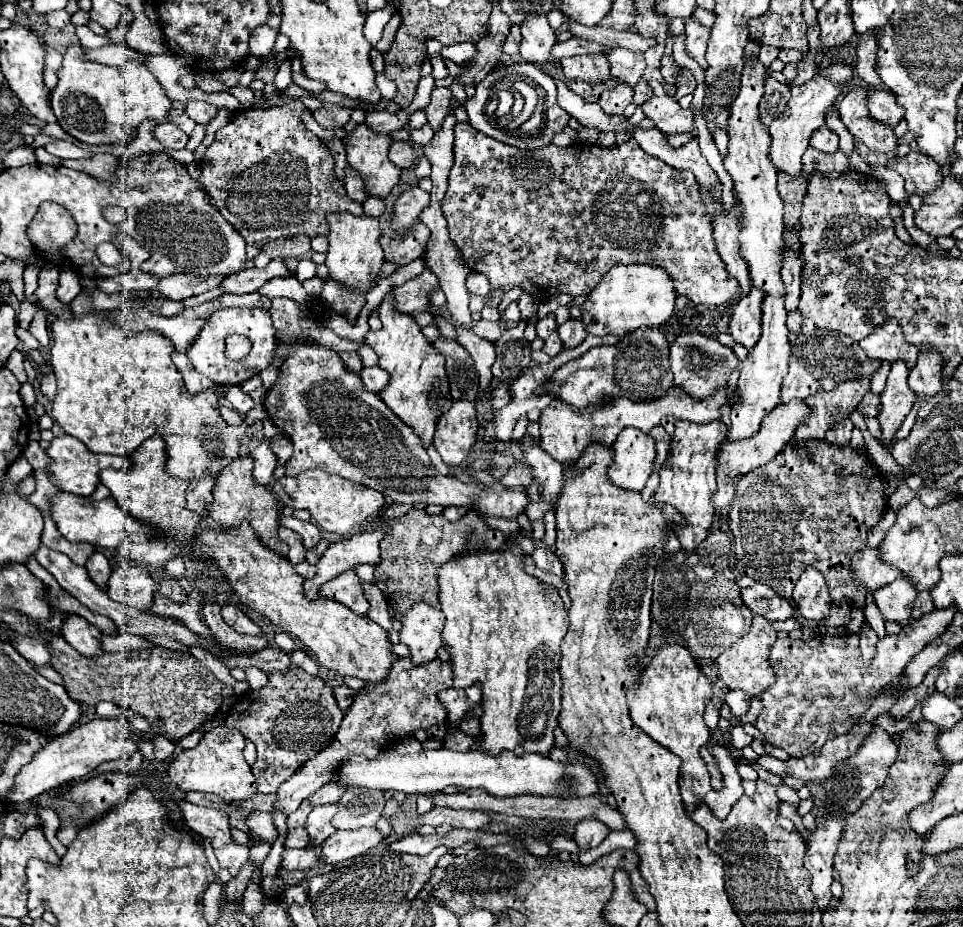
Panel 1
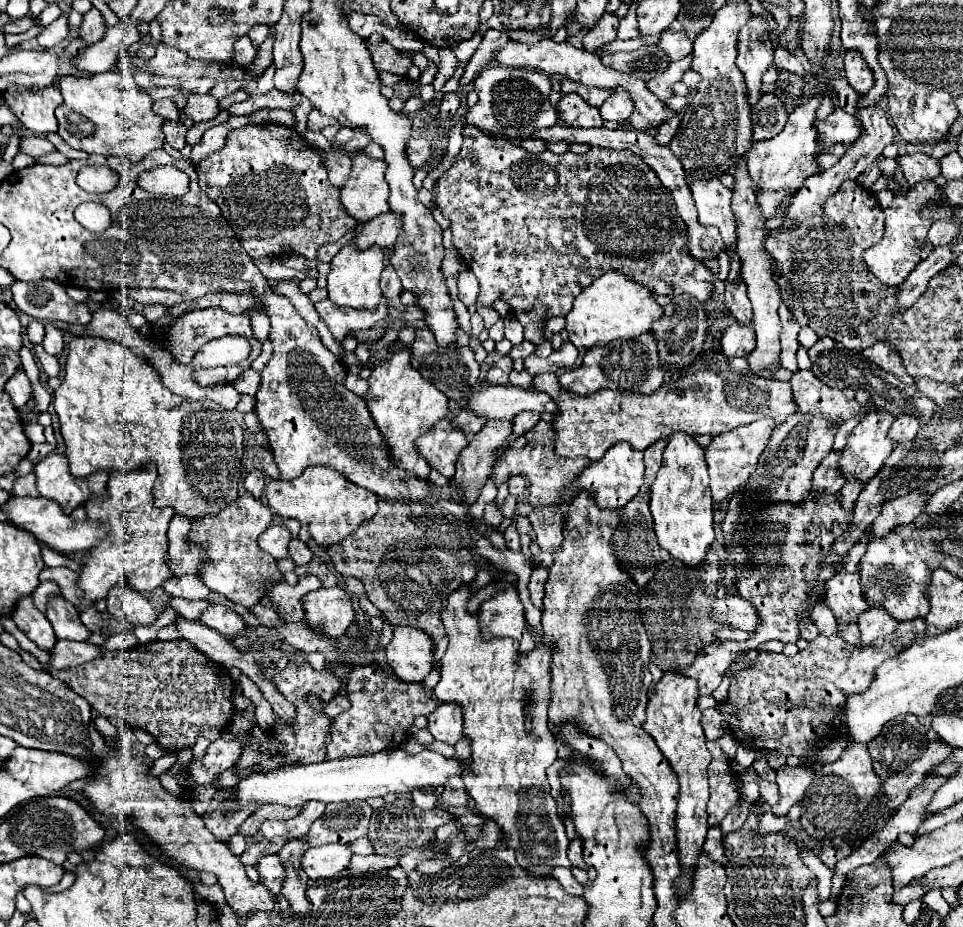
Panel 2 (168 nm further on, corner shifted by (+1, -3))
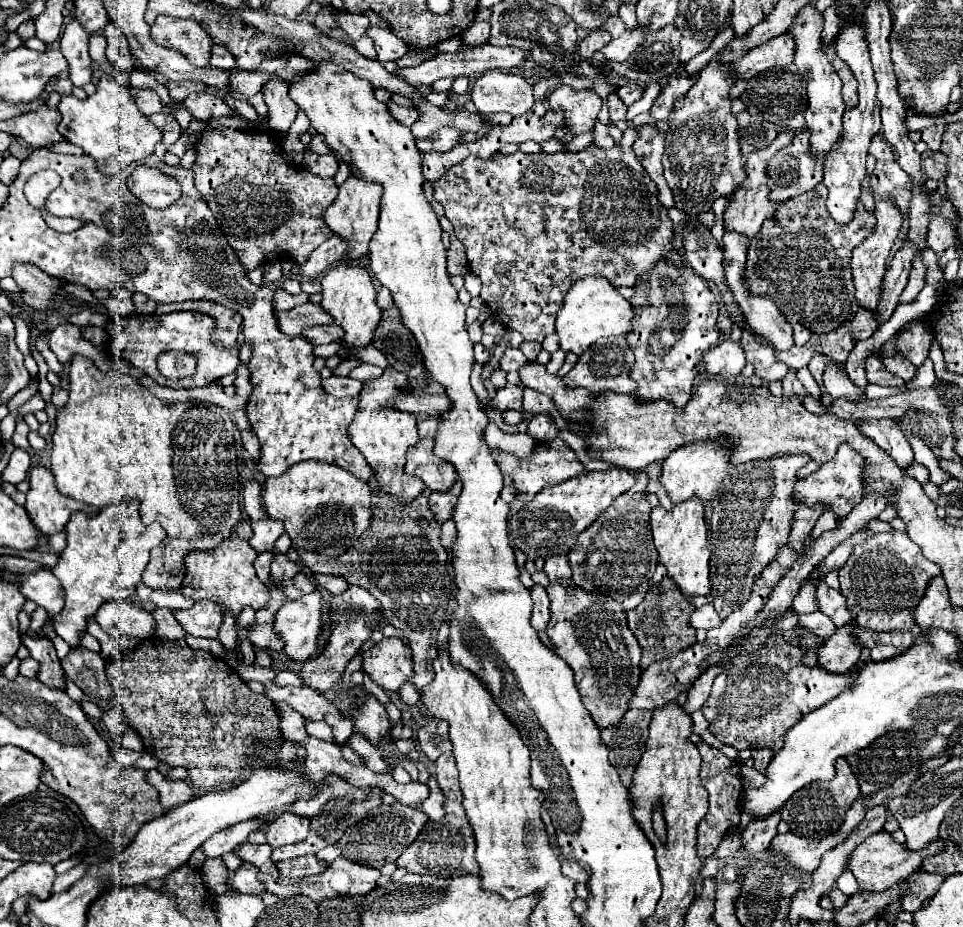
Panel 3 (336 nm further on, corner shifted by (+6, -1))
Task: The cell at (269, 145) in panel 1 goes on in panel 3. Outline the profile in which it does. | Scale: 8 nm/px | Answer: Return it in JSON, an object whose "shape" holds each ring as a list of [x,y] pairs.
{"shape":[[[218,127],[218,129],[204,131],[196,141],[194,149],[196,149],[196,161],[192,171],[198,191],[204,195],[216,191],[216,203],[232,201],[232,205],[236,205],[236,215],[216,215],[216,205],[210,205],[210,211],[214,213],[218,227],[222,229],[228,245],[232,245],[246,273],[266,263],[268,259],[290,259],[302,265],[318,245],[330,239],[332,233],[328,233],[322,213],[328,205],[334,203],[338,195],[338,187],[334,179],[320,179],[304,169],[290,167],[278,139],[266,133]]]}

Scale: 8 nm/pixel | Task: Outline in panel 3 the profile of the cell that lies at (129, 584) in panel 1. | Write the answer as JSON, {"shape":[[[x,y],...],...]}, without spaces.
{"shape":[[[108,601],[108,605],[102,605],[100,613],[96,613],[96,621],[102,631],[114,639],[122,635],[146,639],[154,633],[152,615],[128,601]]]}

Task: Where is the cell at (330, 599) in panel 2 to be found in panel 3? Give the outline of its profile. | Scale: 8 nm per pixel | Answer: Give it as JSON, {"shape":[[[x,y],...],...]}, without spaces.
{"shape":[[[314,591],[298,601],[286,601],[274,615],[274,633],[284,641],[284,653],[292,661],[314,655],[322,627],[322,593]]]}

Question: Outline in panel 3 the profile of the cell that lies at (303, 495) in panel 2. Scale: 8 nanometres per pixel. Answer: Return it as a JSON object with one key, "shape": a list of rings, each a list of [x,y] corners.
{"shape":[[[302,461],[278,477],[266,477],[262,503],[270,519],[280,519],[298,549],[328,557],[346,553],[368,531],[372,489],[352,473],[324,461]]]}

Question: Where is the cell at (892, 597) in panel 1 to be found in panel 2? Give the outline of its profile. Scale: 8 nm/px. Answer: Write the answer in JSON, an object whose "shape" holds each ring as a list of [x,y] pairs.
{"shape":[[[871,607],[869,611],[861,613],[859,619],[859,629],[861,629],[861,645],[869,645],[869,643],[879,643],[883,637],[891,639],[893,633],[897,631],[899,621],[885,611],[885,607]]]}

